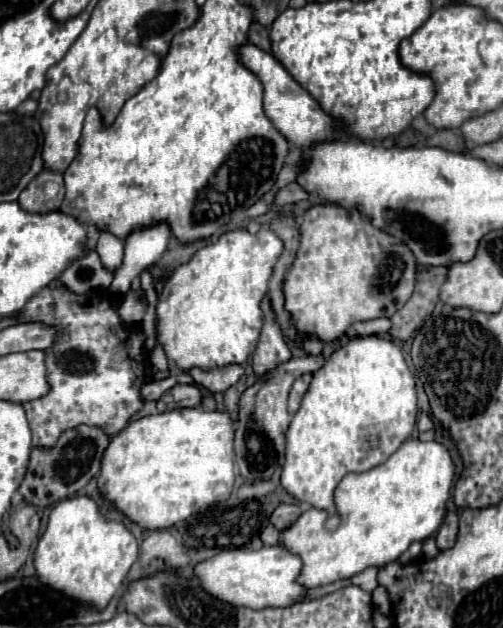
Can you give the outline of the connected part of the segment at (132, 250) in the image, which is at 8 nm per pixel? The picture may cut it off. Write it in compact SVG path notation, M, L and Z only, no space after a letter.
M158 221L146 229L132 231L124 239L124 261L114 273L110 291L118 297L126 295L126 291L130 289L130 281L140 275L142 269L160 261L172 239L174 235L166 221Z

